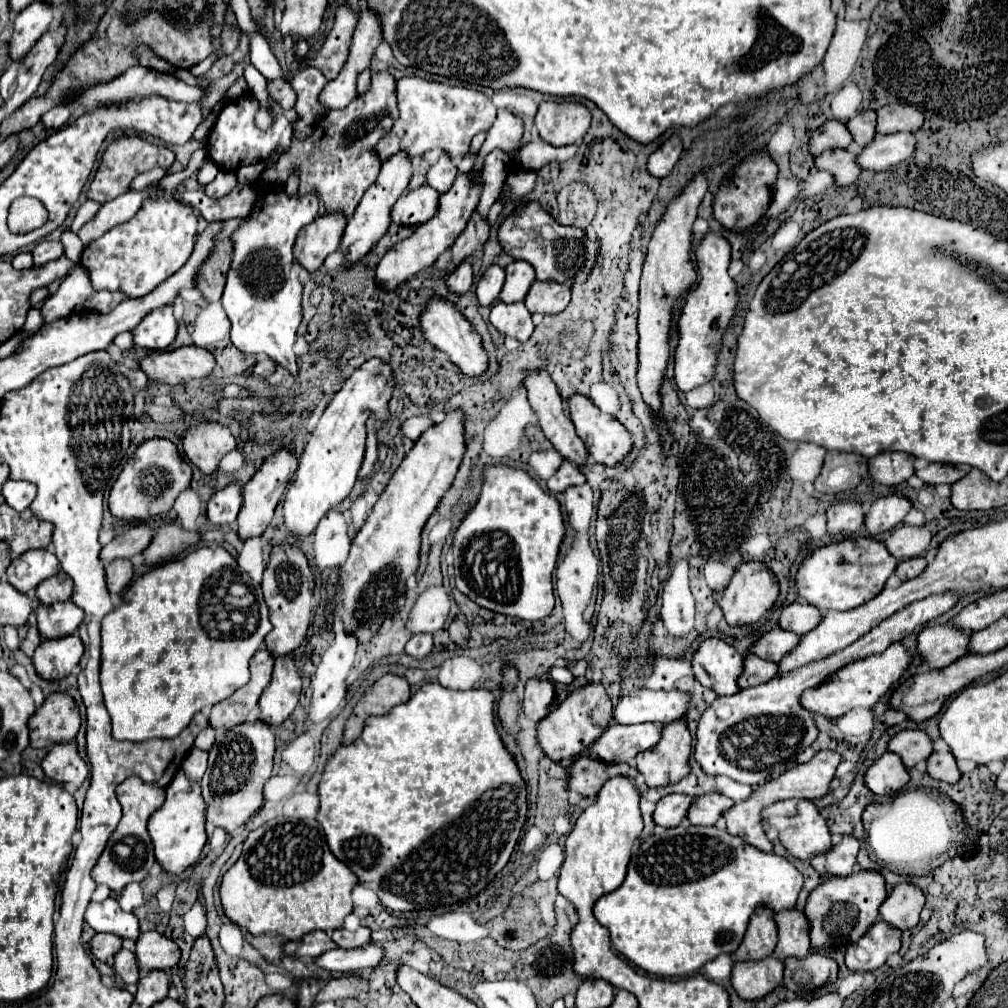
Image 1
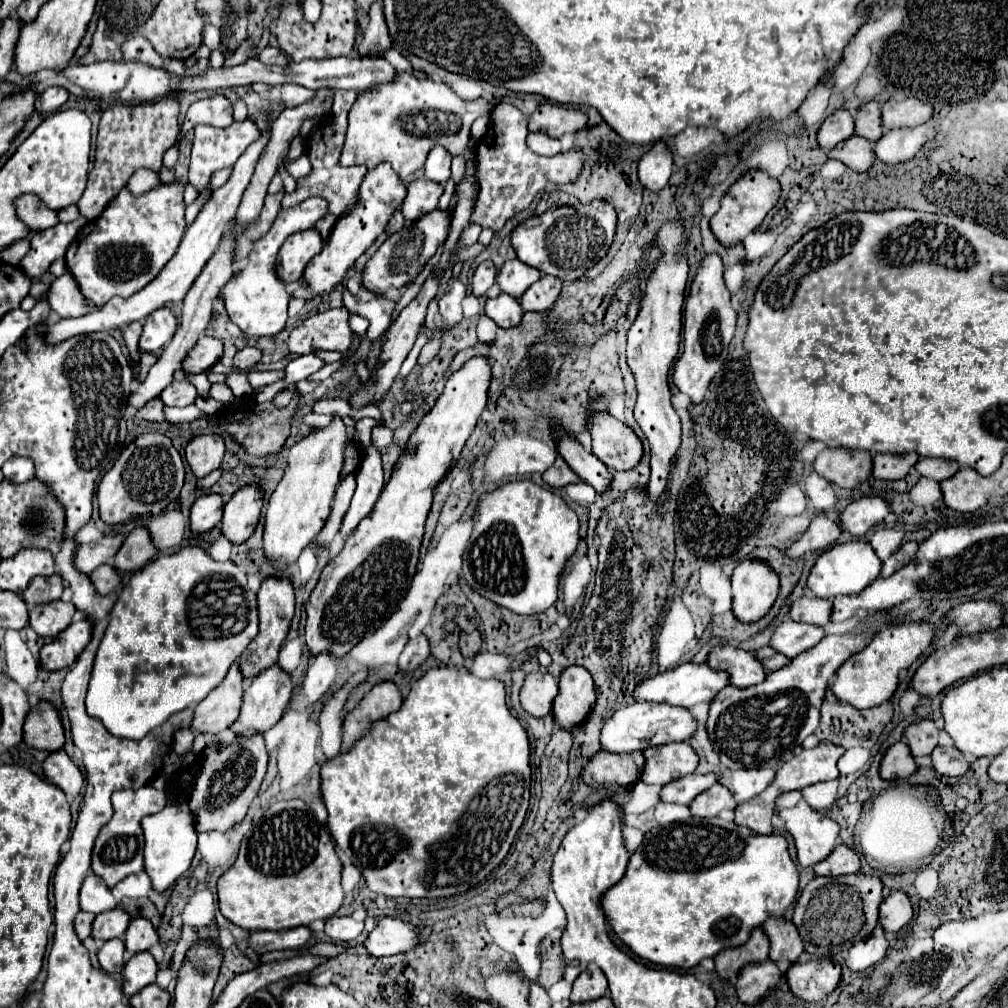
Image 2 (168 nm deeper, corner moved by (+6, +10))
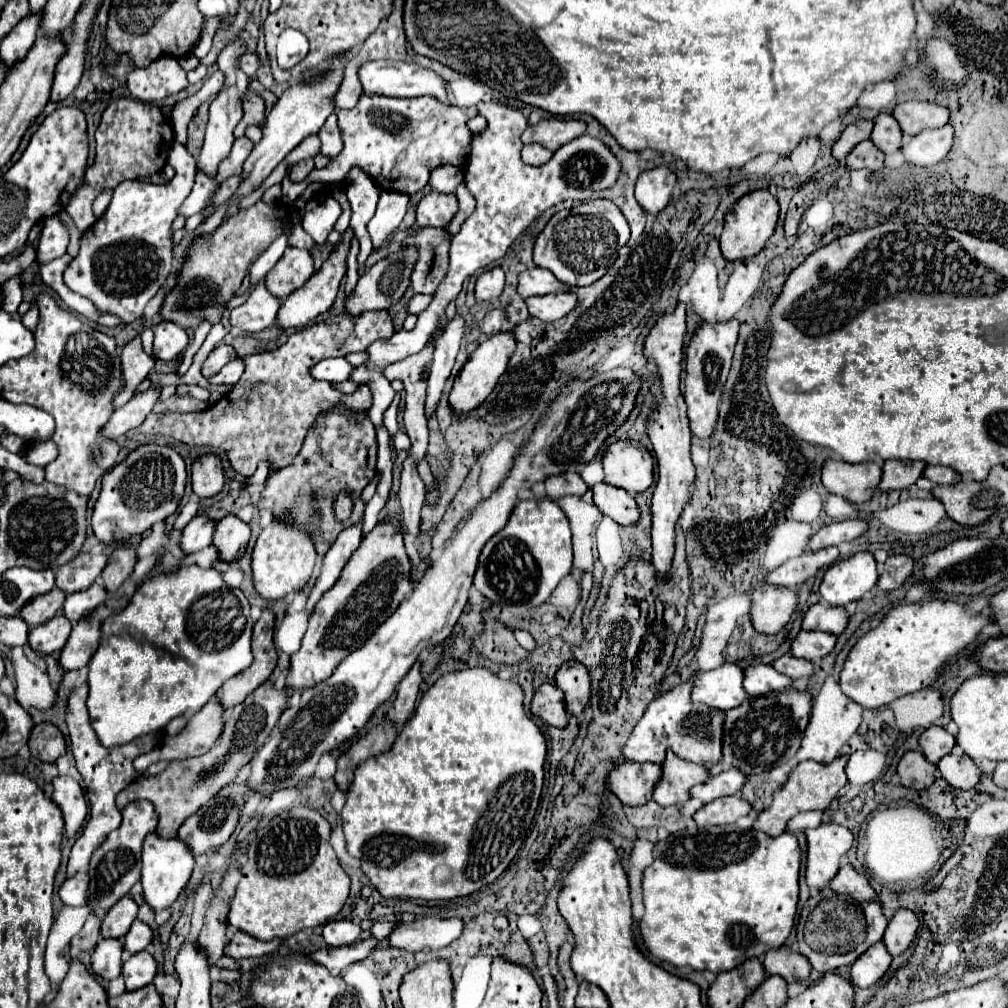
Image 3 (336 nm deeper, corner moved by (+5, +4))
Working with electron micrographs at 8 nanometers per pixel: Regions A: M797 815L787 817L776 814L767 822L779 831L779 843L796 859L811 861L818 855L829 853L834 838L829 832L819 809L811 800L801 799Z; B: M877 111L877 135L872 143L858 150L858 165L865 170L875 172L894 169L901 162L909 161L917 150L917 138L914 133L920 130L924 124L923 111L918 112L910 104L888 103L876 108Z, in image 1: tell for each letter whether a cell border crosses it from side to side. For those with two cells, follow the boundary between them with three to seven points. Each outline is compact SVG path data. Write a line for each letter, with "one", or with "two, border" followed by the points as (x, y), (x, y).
A: one
B: two, border (877, 133), (893, 133), (902, 130), (913, 133)

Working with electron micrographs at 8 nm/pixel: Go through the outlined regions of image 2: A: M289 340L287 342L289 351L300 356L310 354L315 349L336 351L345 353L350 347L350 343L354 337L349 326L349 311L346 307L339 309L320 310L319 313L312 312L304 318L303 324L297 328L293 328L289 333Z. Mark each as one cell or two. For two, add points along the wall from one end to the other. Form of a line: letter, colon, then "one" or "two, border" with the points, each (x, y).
A: one

